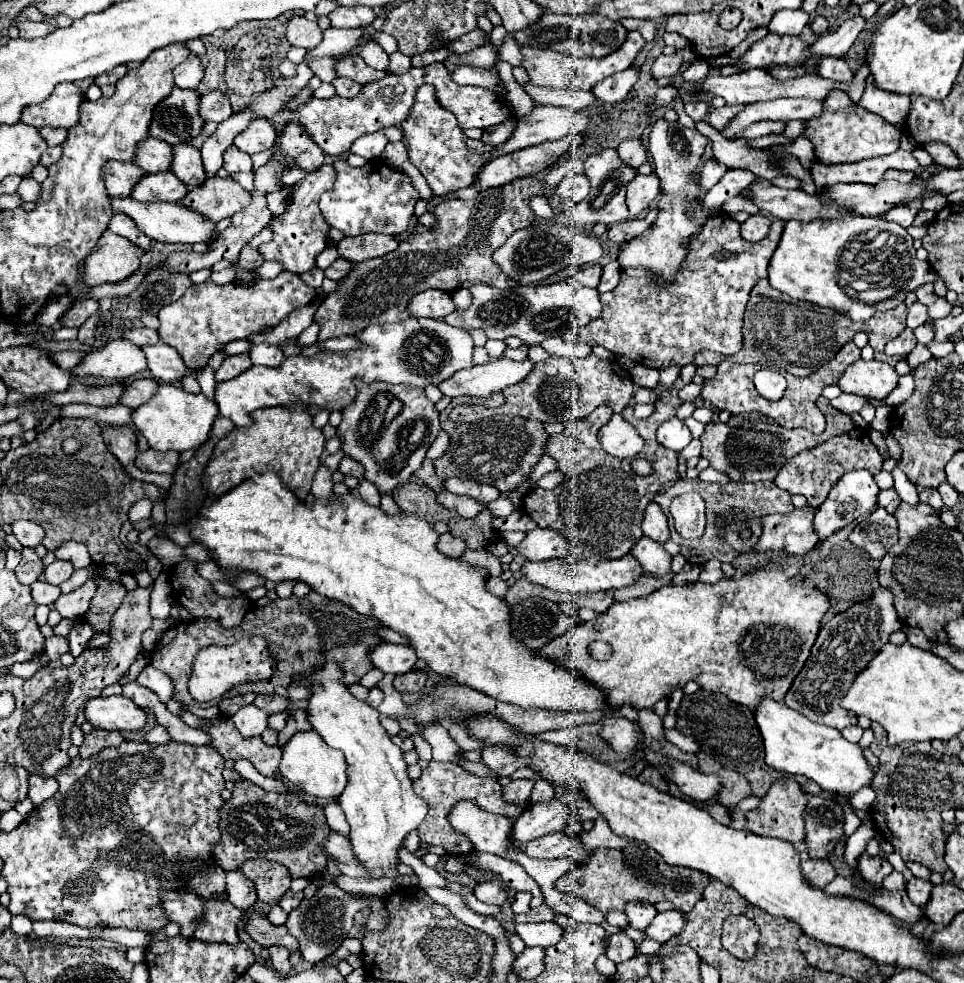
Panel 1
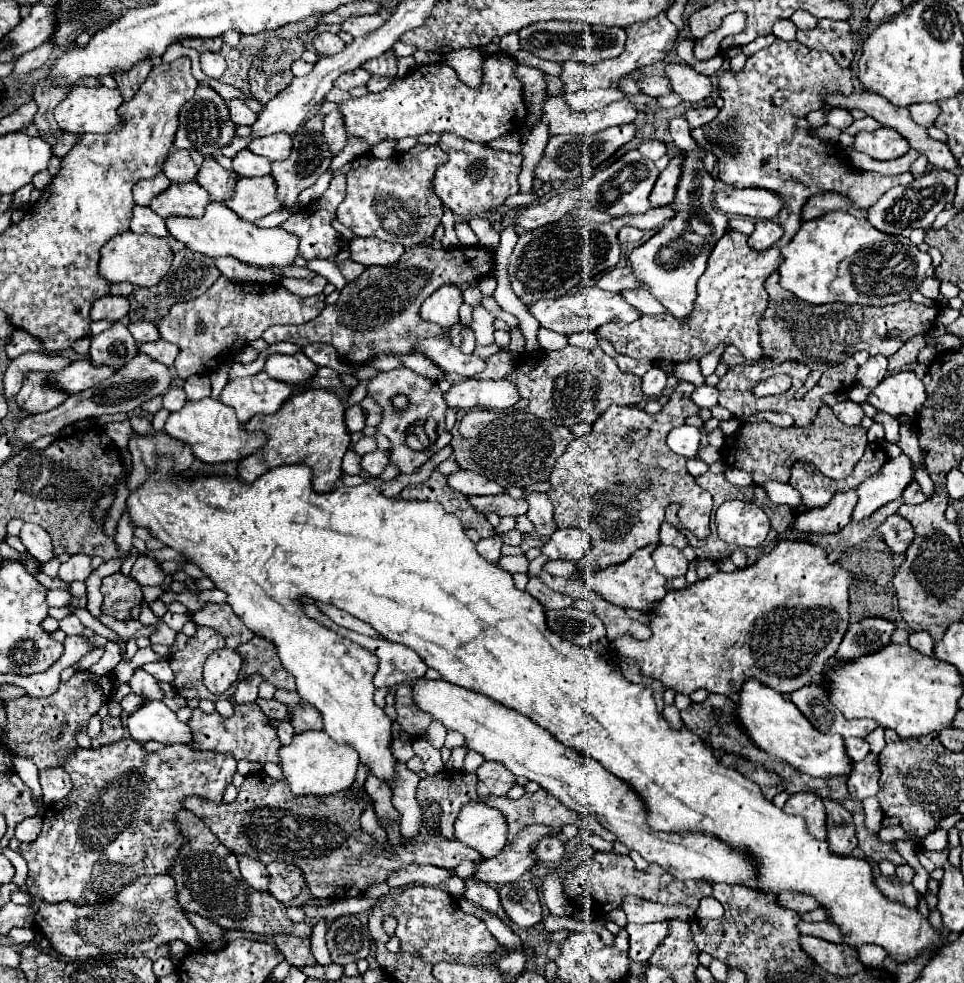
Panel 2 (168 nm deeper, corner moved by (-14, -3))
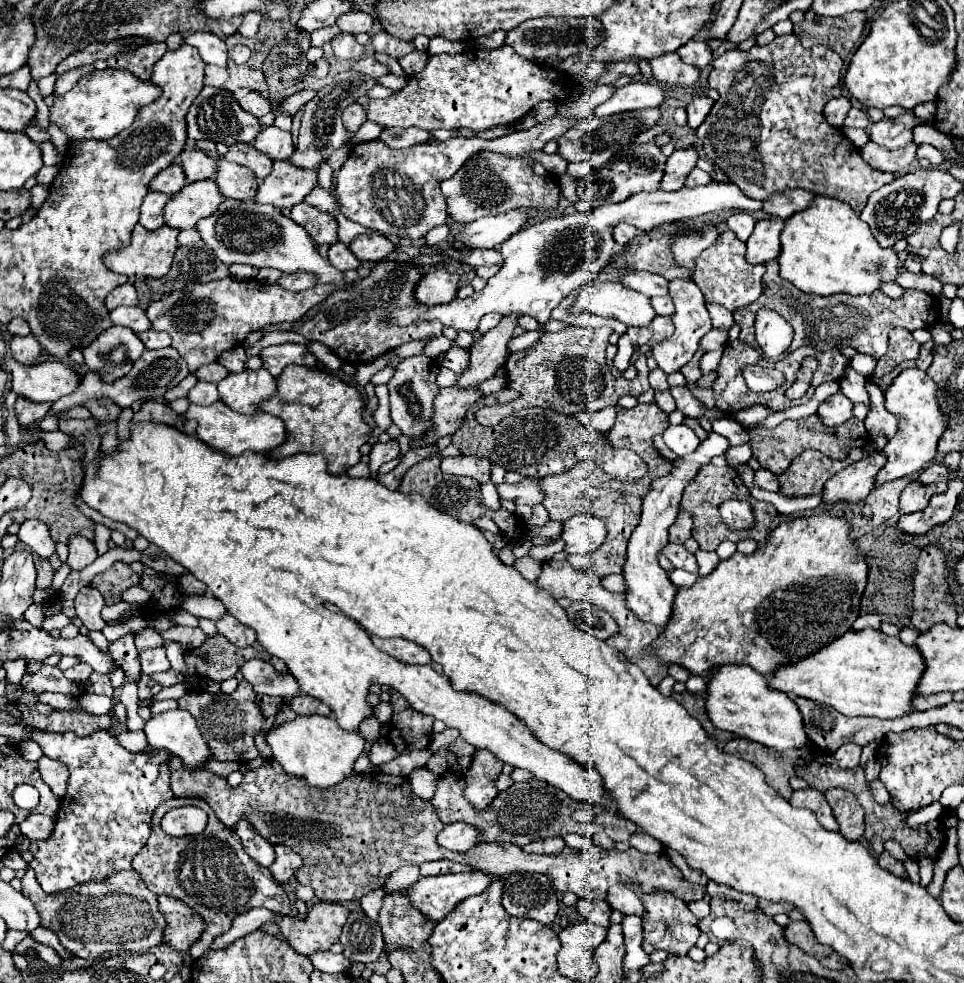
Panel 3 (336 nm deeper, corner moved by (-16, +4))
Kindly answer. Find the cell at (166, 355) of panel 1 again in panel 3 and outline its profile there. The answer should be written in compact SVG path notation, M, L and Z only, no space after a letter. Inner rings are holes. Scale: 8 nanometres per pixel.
M148 330L138 334L140 340L144 342L144 346L148 350L160 350L160 348L168 348L172 344L172 338L166 332L156 332L156 330Z

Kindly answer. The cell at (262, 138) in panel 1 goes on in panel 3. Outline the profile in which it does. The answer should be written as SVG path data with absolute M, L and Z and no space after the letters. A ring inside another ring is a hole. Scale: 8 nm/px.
M264 126L260 134L254 138L252 146L264 154L268 154L274 160L286 160L294 152L292 136L286 130L280 130L276 126Z

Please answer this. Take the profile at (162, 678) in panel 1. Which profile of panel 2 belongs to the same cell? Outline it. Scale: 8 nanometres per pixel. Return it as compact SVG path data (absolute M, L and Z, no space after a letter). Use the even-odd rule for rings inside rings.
M168 661L146 663L142 669L144 669L144 671L148 671L148 673L152 673L152 677L154 677L154 679L158 679L158 681L166 681L166 683L172 683L172 681L174 681L174 673L172 673L172 669L170 669Z

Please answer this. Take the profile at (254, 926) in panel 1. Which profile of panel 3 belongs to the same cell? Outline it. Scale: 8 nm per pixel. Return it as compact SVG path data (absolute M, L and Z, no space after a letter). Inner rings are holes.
M174 798L160 804L152 818L152 834L146 846L140 850L140 854L136 854L136 858L132 860L132 868L140 872L140 876L144 878L146 886L152 892L186 902L192 910L196 910L206 920L206 930L190 946L190 956L194 960L200 958L204 952L208 952L212 940L224 934L232 926L236 914L244 914L258 906L278 914L290 914L290 900L284 888L272 878L268 868L256 866L256 862L248 858L240 838L236 838L236 832L226 826L220 826L212 808L208 808L204 800ZM186 804L200 806L202 810L206 810L208 826L204 828L204 832L192 836L182 836L182 838L168 836L160 826L162 816L170 808L178 808Z

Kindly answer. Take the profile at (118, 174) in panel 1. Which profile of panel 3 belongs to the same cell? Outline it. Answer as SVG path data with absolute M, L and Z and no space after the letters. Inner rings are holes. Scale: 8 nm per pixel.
M172 164L166 170L162 170L160 174L156 174L150 182L150 190L152 192L162 192L162 194L176 194L178 190L182 190L186 184L186 178L180 170L180 164Z

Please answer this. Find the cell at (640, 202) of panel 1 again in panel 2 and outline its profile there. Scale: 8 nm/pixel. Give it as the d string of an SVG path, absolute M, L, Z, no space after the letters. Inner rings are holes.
M676 153L668 167L660 173L652 193L650 193L650 205L652 207L664 207L674 201L674 193L678 187L678 177L682 173L682 153Z

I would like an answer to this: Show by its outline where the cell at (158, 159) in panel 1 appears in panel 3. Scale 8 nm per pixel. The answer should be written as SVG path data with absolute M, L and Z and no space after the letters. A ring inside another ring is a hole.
M194 148L194 150L184 150L178 156L178 162L184 170L184 176L188 182L196 182L196 180L208 180L214 176L216 172L216 158L208 156L206 152Z

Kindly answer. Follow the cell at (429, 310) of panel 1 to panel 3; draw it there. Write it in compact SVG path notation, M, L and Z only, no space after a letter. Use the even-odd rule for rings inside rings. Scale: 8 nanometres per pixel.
M434 270L420 280L420 284L414 290L414 296L418 302L426 306L448 304L456 298L458 282L460 282L458 274L452 274L448 270Z

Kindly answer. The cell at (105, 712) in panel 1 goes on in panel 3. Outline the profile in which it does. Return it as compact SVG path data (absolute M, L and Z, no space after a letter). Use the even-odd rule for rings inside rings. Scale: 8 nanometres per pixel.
M184 710L152 714L144 724L144 734L150 748L164 748L180 756L186 768L200 768L210 758L210 750L196 728L196 720Z

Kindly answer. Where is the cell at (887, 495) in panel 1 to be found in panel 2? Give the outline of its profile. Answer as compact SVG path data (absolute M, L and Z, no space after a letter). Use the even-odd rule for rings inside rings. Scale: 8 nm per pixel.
M912 481L912 483L906 487L902 499L904 499L904 503L908 503L908 505L918 505L918 503L924 503L924 501L926 501L926 495L922 493L918 481Z

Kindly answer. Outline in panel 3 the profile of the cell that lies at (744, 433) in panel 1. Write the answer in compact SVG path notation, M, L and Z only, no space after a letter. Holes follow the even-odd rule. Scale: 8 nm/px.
M812 414L802 420L784 420L776 428L752 428L748 444L752 446L752 456L760 462L762 468L766 468L774 474L782 474L802 450L812 448L812 450L826 454L832 460L844 460L848 456L848 452L860 444L860 440L840 436L836 430L824 426L818 414Z

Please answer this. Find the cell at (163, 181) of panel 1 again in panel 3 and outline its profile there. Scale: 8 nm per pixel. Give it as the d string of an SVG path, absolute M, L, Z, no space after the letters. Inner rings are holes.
M212 180L190 182L164 206L164 222L178 230L194 228L194 224L212 214L222 200L224 196Z

